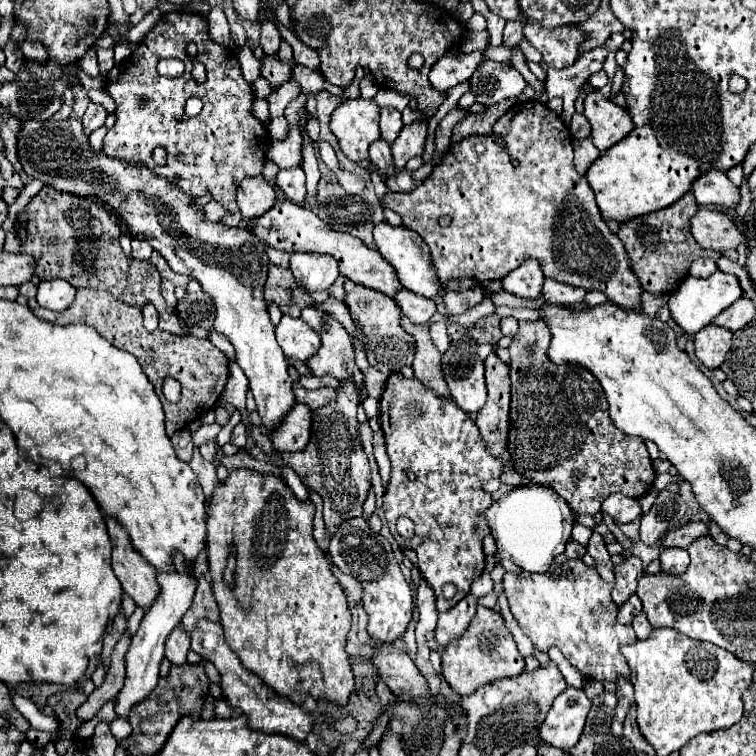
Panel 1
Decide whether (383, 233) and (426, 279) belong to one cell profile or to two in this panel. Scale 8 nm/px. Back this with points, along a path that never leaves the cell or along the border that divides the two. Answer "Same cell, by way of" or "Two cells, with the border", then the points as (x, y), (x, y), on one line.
Same cell, by way of (426, 278)

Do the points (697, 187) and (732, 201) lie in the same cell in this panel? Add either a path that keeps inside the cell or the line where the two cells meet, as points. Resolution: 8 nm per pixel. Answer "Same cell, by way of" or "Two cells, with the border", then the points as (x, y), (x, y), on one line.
Same cell, by way of (723, 197)

